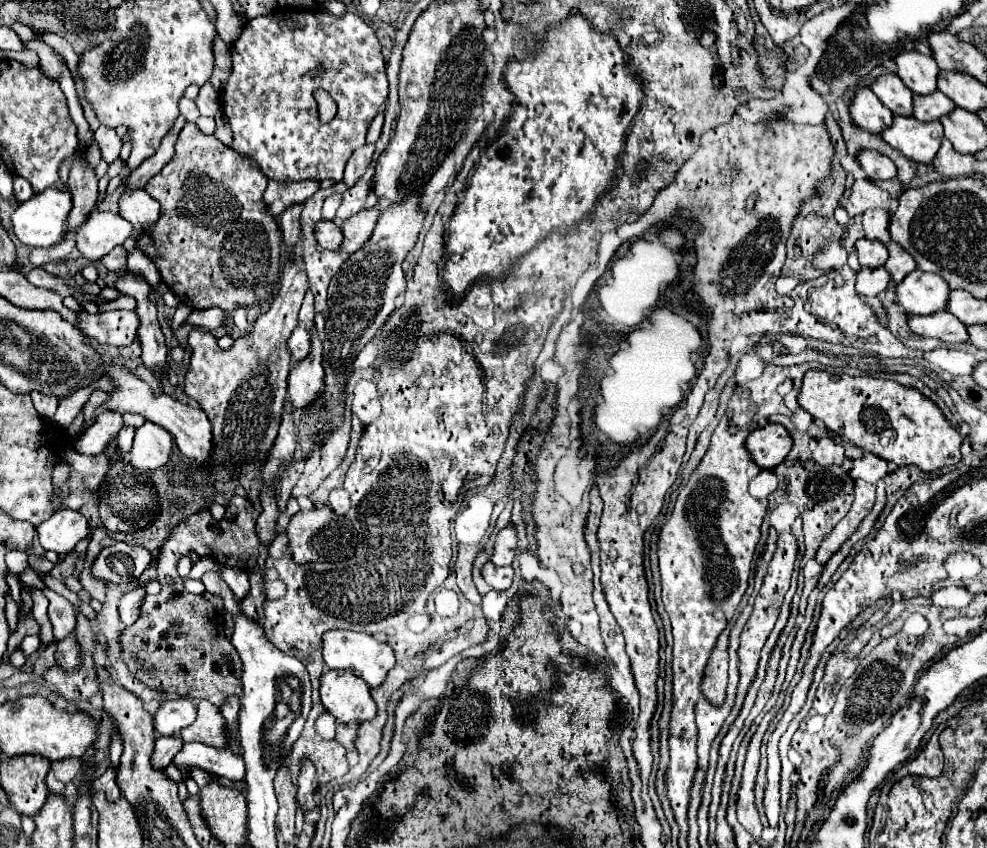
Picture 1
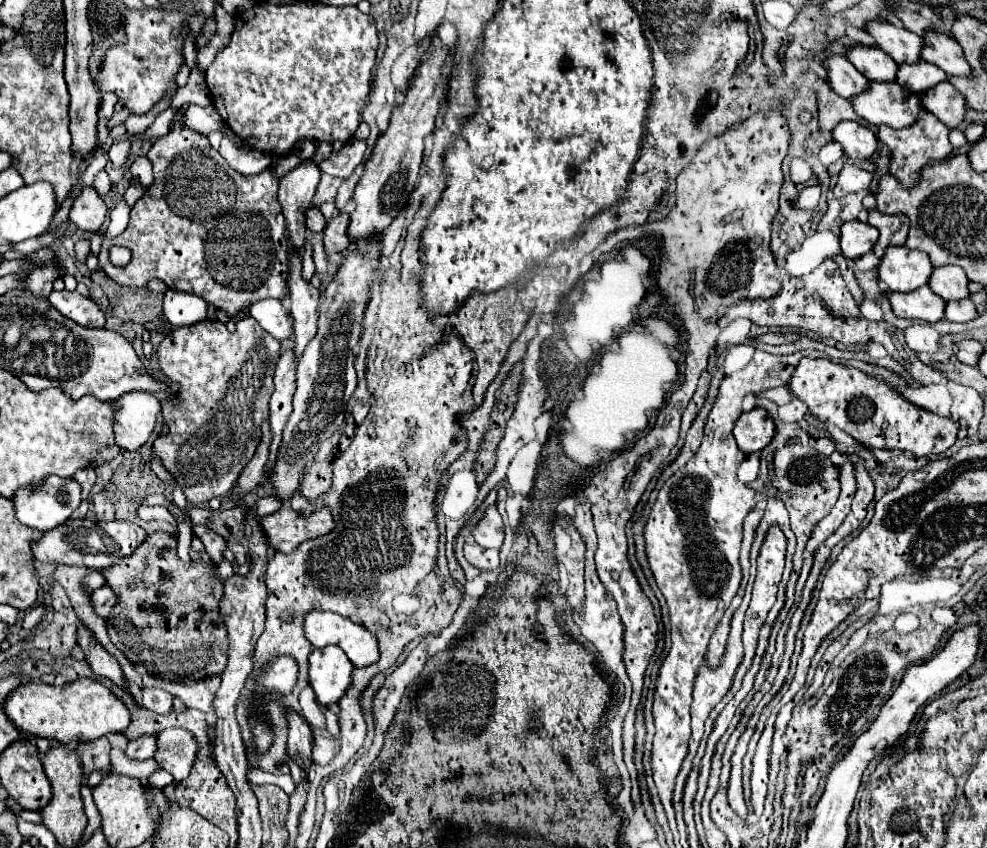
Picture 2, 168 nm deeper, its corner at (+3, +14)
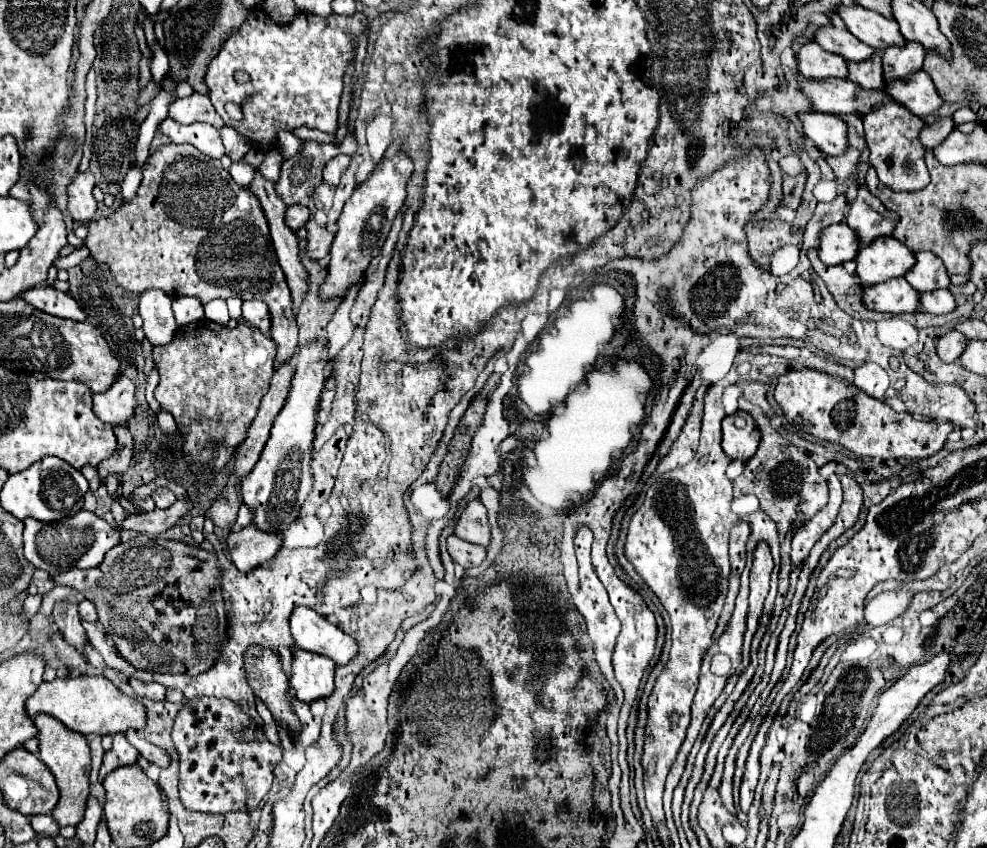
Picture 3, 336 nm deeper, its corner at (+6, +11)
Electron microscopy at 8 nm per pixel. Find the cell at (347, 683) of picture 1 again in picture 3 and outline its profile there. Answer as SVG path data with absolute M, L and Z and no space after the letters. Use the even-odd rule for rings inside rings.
M294 650L292 676L288 680L290 694L302 702L314 702L330 696L334 690L334 668L336 664L326 656Z

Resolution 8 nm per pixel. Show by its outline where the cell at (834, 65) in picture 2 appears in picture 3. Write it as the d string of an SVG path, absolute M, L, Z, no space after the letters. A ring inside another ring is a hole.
M806 42L798 52L798 74L804 78L846 78L848 68L842 56L826 52L816 42Z

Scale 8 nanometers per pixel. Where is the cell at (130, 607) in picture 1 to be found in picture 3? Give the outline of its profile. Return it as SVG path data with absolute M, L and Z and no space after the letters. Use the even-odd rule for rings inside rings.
M84 600L80 602L80 618L86 620L86 622L94 622L98 616L96 616L96 608L90 600Z

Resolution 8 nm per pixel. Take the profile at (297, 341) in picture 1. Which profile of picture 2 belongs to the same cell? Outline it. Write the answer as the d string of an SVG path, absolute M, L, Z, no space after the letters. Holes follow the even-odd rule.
M257 301L249 307L249 315L279 341L293 335L293 317L289 317L289 309L283 305L283 301Z

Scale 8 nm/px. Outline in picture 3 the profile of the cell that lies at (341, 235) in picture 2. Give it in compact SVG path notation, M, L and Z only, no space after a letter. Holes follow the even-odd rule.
M314 218L308 220L306 224L308 230L308 244L306 244L306 254L312 260L320 260L328 254L330 246L332 246L332 232L328 232L324 226L318 226L314 222Z

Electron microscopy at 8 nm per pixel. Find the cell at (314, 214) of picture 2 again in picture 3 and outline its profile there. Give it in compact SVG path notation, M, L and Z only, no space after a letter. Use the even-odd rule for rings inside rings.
M292 204L292 206L286 208L286 224L294 232L300 230L308 222L308 218L310 218L310 210L306 206L302 206L302 204Z

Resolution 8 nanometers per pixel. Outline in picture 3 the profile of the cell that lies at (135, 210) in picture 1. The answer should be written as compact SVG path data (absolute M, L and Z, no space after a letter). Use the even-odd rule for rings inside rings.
M170 118L160 124L162 132L170 138L176 138L176 142L188 142L196 146L200 152L208 154L210 158L222 158L224 156L224 144L220 138L220 132L210 124L178 124Z

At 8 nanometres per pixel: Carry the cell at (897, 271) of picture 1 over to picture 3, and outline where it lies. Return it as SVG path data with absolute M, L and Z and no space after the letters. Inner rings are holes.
M860 184L856 198L848 204L846 224L856 232L860 244L870 244L878 236L890 236L898 216L870 194L866 184Z

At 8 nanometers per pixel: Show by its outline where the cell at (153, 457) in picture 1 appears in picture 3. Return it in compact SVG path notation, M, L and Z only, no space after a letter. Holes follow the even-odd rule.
M118 376L118 380L102 394L94 394L94 412L100 420L114 424L124 424L132 418L136 402L136 388L128 376Z

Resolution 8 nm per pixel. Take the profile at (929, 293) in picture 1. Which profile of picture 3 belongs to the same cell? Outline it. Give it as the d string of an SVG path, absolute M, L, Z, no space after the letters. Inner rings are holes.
M880 236L878 240L860 246L854 262L860 282L864 286L872 286L896 276L904 276L914 264L914 252L892 236Z

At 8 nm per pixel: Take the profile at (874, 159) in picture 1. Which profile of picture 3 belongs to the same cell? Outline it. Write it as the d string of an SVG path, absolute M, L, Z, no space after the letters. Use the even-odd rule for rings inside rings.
M800 112L798 114L802 122L804 136L814 142L818 150L822 150L826 156L840 156L848 148L846 140L846 124L842 118L834 114L822 114L822 112Z

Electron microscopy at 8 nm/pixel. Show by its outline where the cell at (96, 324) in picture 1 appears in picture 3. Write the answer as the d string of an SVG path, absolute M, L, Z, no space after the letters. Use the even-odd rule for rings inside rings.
M34 286L20 294L22 300L28 300L28 304L40 312L54 314L58 318L70 318L70 320L86 320L86 314L80 310L78 302L68 296L66 292L60 292L52 286Z

